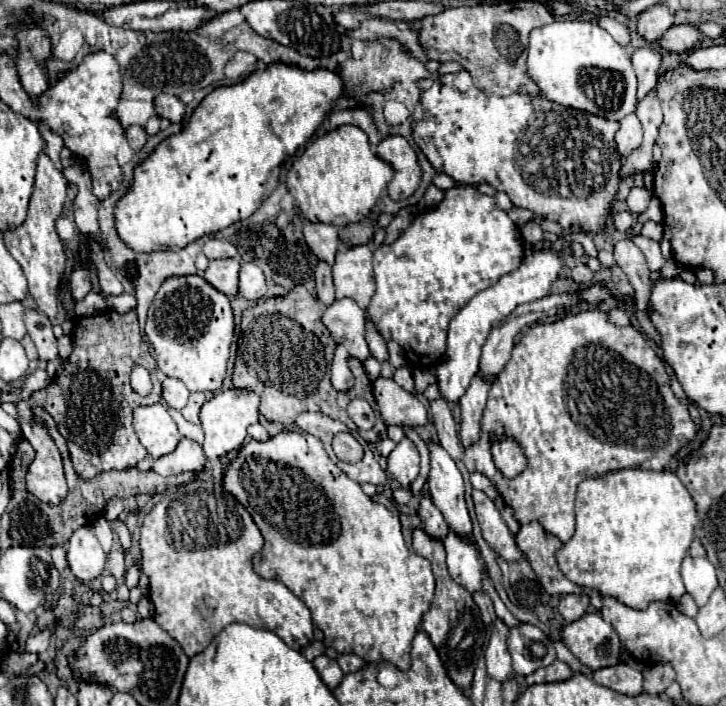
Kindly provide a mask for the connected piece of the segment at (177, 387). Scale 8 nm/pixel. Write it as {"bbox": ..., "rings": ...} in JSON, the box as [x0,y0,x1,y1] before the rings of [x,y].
{"bbox":[162,378,188,410],"rings":[[[164,378],[162,382],[162,402],[170,408],[182,410],[188,404],[188,388],[176,378]]]}

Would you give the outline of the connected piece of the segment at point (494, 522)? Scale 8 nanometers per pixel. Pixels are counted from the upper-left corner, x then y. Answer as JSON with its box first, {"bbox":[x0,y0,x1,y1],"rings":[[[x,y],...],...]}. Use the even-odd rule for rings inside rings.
{"bbox":[472,490,522,562],"rings":[[[474,490],[472,492],[472,500],[474,500],[474,508],[476,508],[476,516],[478,516],[478,524],[480,524],[482,536],[488,542],[488,546],[496,554],[500,554],[506,562],[520,560],[522,552],[518,550],[516,540],[510,534],[508,526],[500,518],[500,512],[496,510],[494,502],[482,490]]]}

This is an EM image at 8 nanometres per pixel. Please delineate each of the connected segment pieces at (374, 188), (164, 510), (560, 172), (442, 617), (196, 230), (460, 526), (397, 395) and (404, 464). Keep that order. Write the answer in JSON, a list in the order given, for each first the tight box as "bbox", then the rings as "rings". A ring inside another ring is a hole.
[{"bbox":[286,126,394,228],"rings":[[[338,126],[336,130],[310,142],[304,154],[294,160],[292,168],[286,174],[286,188],[294,196],[296,210],[302,218],[310,222],[324,222],[334,224],[336,228],[344,228],[346,224],[354,224],[368,216],[368,212],[374,208],[376,200],[380,198],[382,190],[388,186],[392,176],[394,176],[392,166],[380,160],[376,154],[372,154],[368,136],[358,126]]]},{"bbox":[140,480,314,658],"rings":[[[192,480],[182,484],[176,490],[166,492],[164,498],[146,514],[140,534],[140,550],[142,572],[150,578],[150,600],[156,606],[154,622],[174,640],[178,640],[188,658],[202,652],[210,640],[214,640],[214,636],[226,628],[226,624],[234,622],[266,628],[280,636],[294,650],[304,650],[314,642],[312,618],[306,604],[296,598],[282,582],[264,580],[254,572],[252,558],[262,548],[264,538],[252,516],[230,492],[222,488],[220,482],[214,482],[212,492],[210,480]]]},{"bbox":[412,70,622,234],"rings":[[[460,70],[456,74],[444,74],[438,80],[434,80],[434,84],[428,90],[422,92],[420,106],[424,108],[424,116],[422,116],[422,120],[418,120],[414,124],[412,138],[418,144],[418,148],[424,152],[424,156],[430,160],[430,164],[436,168],[436,172],[444,172],[456,184],[464,184],[464,186],[478,186],[478,184],[484,184],[486,182],[496,192],[506,192],[514,206],[528,208],[528,210],[532,210],[540,218],[556,220],[564,228],[578,226],[578,228],[582,228],[582,232],[598,234],[610,222],[610,218],[612,218],[612,206],[614,206],[614,200],[616,200],[616,194],[618,194],[618,186],[620,186],[620,166],[622,166],[620,156],[616,152],[616,144],[614,144],[614,136],[618,132],[618,122],[608,122],[608,120],[604,120],[600,116],[594,116],[594,114],[586,114],[582,110],[560,106],[556,102],[550,102],[544,96],[528,96],[528,94],[522,94],[522,92],[514,92],[510,96],[486,96],[482,90],[478,90],[474,86],[472,76],[466,70]]]},{"bbox":[414,530,484,690],"rings":[[[414,530],[414,554],[430,560],[432,564],[432,572],[436,578],[436,598],[430,606],[430,610],[424,614],[422,626],[420,630],[428,634],[430,642],[434,644],[434,648],[438,650],[442,664],[446,668],[446,674],[450,676],[450,680],[460,688],[460,690],[468,690],[472,686],[472,678],[474,678],[474,670],[476,670],[476,662],[482,656],[482,646],[484,646],[484,624],[480,620],[480,612],[472,600],[472,594],[466,592],[462,586],[458,586],[448,570],[446,570],[446,554],[444,554],[444,544],[440,540],[430,538],[424,530]]]},{"bbox":[114,64,342,252],"rings":[[[272,64],[262,72],[252,72],[240,84],[216,88],[194,110],[188,126],[180,134],[166,138],[136,166],[130,192],[122,196],[114,208],[120,238],[136,252],[150,252],[164,248],[164,244],[172,250],[180,250],[206,234],[220,232],[238,220],[250,218],[278,186],[284,158],[294,154],[296,148],[316,132],[328,108],[340,96],[342,80],[336,72],[306,72],[288,64]]]},{"bbox":[428,444,472,538],"rings":[[[428,444],[430,448],[430,498],[434,506],[442,512],[450,532],[458,532],[458,536],[472,538],[472,522],[464,502],[464,482],[458,466],[448,456],[448,452],[440,444]]]},{"bbox":[374,378,428,426],"rings":[[[378,378],[374,382],[374,398],[380,408],[382,420],[390,426],[426,426],[428,424],[428,414],[426,408],[420,404],[420,400],[404,392],[394,380],[388,378]]]},{"bbox":[388,438,420,488],"rings":[[[402,438],[398,446],[388,456],[388,472],[394,476],[402,488],[410,488],[410,484],[418,478],[420,472],[420,456],[412,440]]]}]

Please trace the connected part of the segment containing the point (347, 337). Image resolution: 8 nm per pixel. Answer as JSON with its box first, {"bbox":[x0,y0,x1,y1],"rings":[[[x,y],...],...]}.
{"bbox":[322,298,370,392],"rings":[[[342,298],[324,310],[322,324],[326,324],[326,328],[336,340],[336,352],[334,352],[334,362],[332,362],[332,386],[338,392],[346,392],[354,386],[354,376],[348,368],[348,360],[358,358],[360,362],[364,362],[366,358],[370,358],[370,350],[366,344],[366,312],[354,300]]]}

